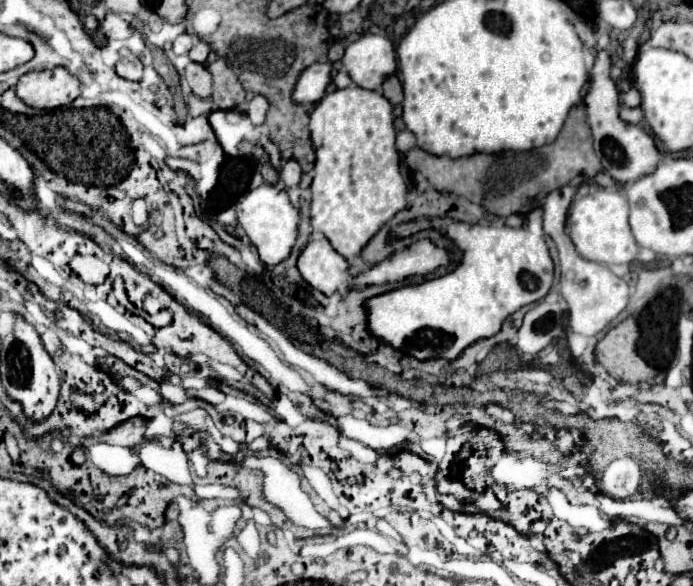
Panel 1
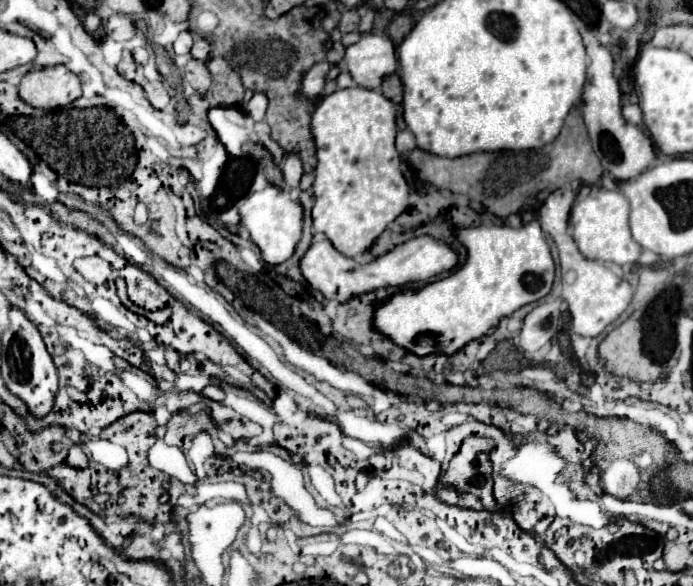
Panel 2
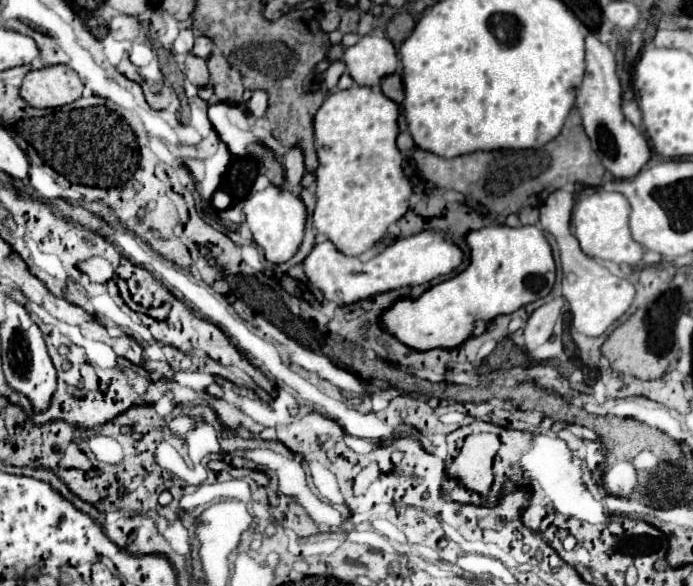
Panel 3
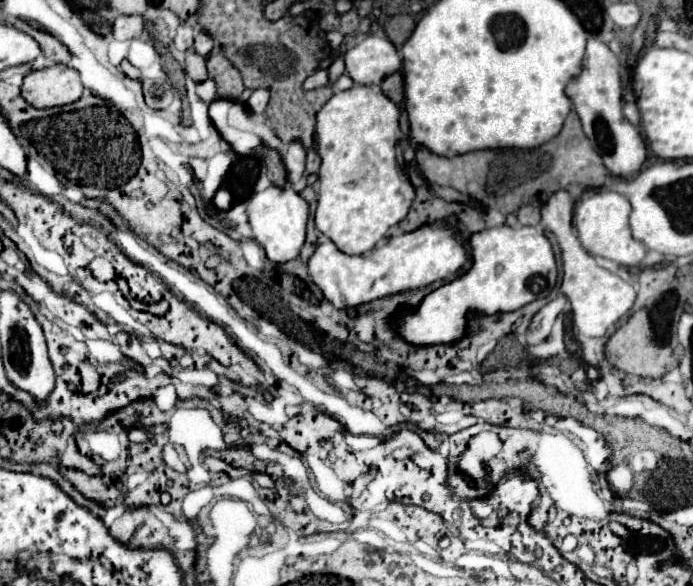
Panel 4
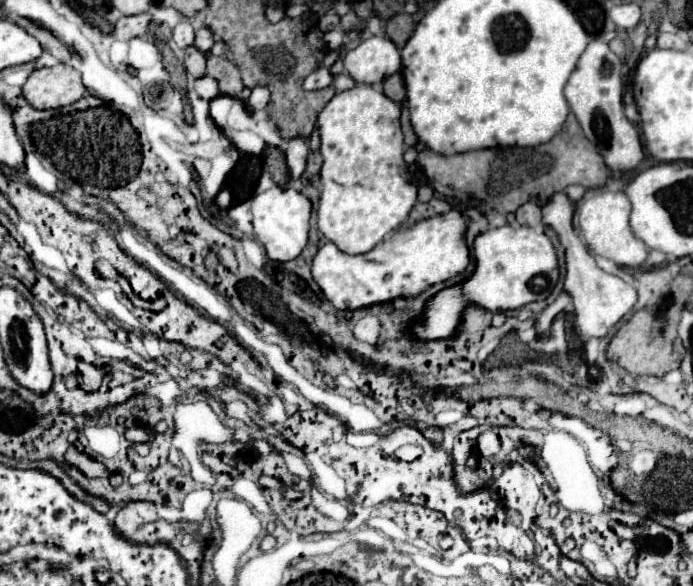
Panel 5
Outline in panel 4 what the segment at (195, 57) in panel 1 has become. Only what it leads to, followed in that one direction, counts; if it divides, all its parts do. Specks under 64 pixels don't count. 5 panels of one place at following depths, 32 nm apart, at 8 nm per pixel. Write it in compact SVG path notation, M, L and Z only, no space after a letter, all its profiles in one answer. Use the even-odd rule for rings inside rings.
M202 32L202 34L196 36L196 40L194 40L194 52L196 54L200 54L200 56L206 58L212 52L212 48L214 48L214 40L206 32Z

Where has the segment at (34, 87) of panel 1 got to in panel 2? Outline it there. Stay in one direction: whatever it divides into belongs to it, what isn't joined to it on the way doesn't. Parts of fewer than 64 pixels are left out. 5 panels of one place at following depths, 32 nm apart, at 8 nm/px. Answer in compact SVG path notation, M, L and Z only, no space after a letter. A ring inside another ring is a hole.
M66 66L30 70L20 86L20 98L32 108L58 108L74 102L82 94L82 84Z

